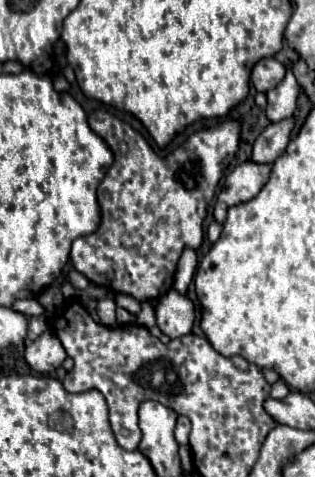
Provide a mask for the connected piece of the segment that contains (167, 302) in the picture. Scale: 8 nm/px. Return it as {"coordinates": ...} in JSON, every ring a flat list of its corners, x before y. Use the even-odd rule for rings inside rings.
{"coordinates":[[172,289,164,297,160,297,160,303,158,303,158,309,156,309,156,325,170,339,188,335,192,331,192,325,194,325,194,305,192,305,192,301,184,295,178,295],[168,323,172,325,174,331,164,331,164,329,170,329],[180,327,184,327,184,331,180,331]]}

